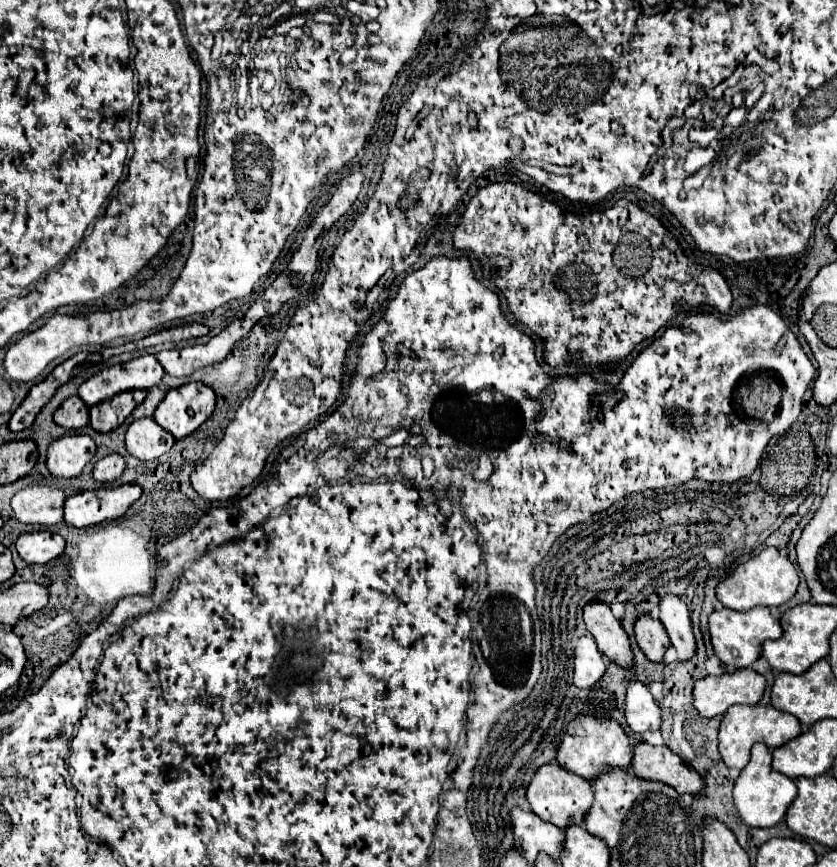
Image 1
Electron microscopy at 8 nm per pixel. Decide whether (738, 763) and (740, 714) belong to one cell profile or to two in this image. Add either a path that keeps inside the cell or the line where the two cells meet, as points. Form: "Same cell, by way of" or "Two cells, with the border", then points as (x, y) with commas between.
Same cell, by way of (739, 762)

